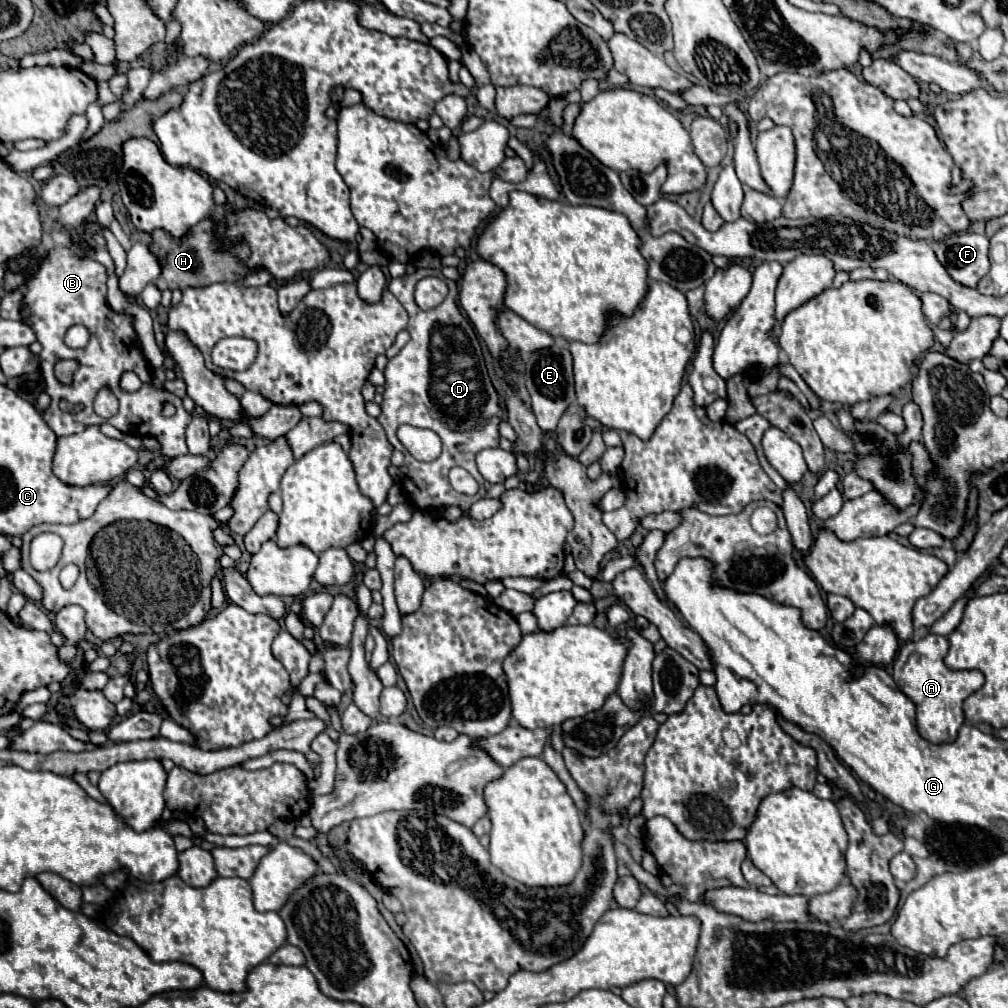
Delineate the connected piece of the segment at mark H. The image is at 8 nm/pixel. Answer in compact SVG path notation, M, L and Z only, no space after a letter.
M202 220L196 226L192 226L182 238L172 238L168 232L164 230L154 230L150 234L150 250L158 256L160 266L162 266L162 274L156 280L158 290L174 290L174 288L190 288L190 286L210 286L216 282L236 282L240 278L244 278L246 274L252 274L252 270L248 270L240 260L236 260L230 252L220 252L218 250L218 242L216 236L212 232L212 220Z

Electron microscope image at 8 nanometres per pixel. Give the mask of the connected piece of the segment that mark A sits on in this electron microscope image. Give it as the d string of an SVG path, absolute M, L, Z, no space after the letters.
M926 634L924 638L906 642L900 648L894 660L894 672L892 672L892 678L898 684L898 690L906 698L910 698L916 706L920 736L932 744L946 744L956 740L958 730L964 724L962 704L970 694L974 694L984 684L984 676L978 670L954 672L946 668L944 664L946 652L948 652L948 640L944 636Z

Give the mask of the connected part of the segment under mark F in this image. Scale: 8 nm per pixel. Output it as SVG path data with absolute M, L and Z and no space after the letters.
M952 234L936 244L936 258L962 286L976 288L990 270L988 238L984 234Z

